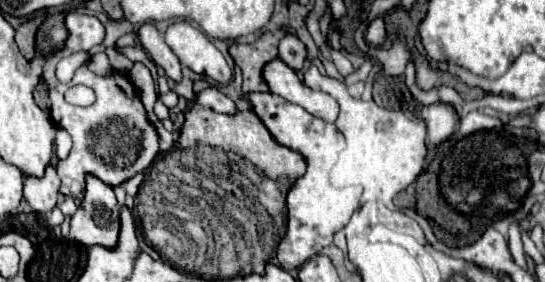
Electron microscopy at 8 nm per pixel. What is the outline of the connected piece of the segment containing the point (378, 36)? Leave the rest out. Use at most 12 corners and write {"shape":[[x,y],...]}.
{"shape":[[376,18],[368,24],[366,42],[382,44],[384,26],[382,18]]}

